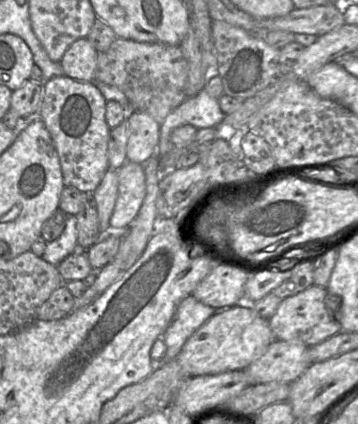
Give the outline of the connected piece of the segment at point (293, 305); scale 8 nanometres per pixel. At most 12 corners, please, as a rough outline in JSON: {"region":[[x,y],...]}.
{"region":[[326,287],[282,299],[275,340],[311,347],[342,331]]}

